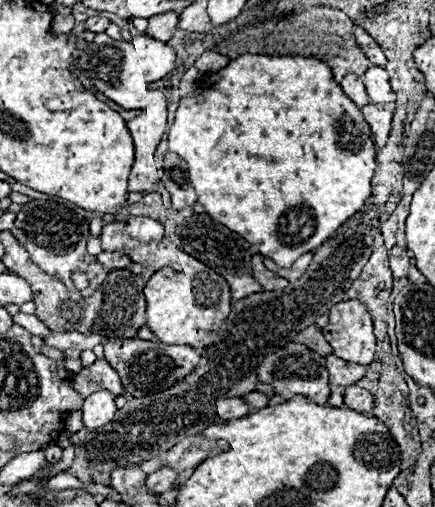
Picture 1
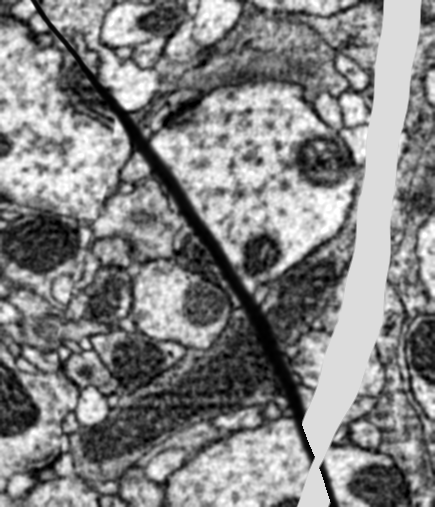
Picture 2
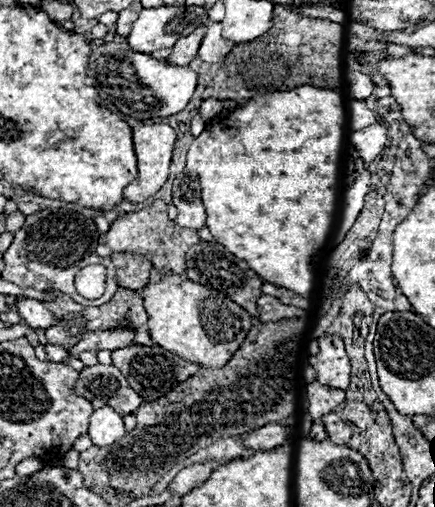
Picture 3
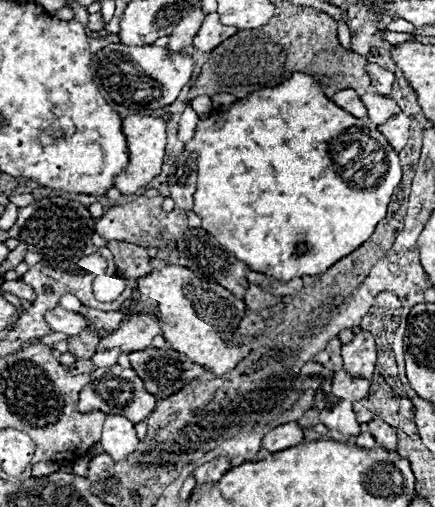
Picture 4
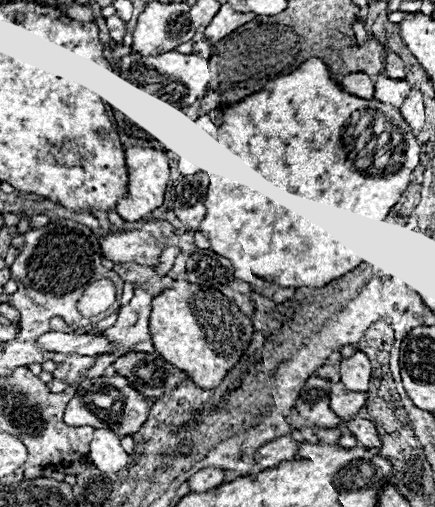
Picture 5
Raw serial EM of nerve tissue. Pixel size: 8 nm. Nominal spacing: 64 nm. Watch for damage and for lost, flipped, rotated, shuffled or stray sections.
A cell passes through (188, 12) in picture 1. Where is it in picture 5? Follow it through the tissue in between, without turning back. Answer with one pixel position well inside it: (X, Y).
(227, 21)

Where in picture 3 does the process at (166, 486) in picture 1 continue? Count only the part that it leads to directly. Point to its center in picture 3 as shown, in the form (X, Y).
(189, 478)

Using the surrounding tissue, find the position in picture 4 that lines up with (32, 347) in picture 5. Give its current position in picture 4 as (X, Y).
(47, 327)

